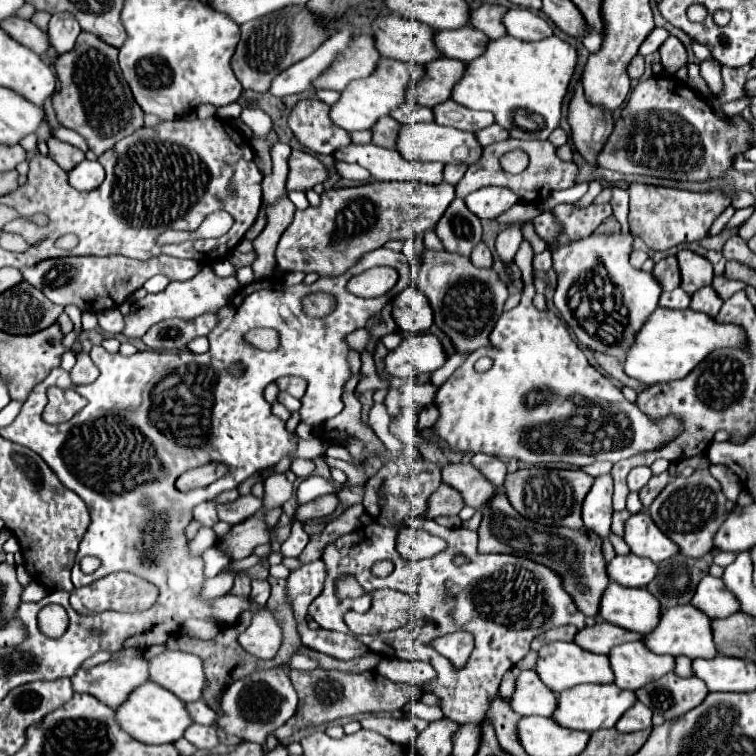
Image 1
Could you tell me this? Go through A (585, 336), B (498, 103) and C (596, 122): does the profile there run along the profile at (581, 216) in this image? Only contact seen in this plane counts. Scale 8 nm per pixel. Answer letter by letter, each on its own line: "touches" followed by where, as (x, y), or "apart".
A: touches (572, 240)
B: apart
C: apart

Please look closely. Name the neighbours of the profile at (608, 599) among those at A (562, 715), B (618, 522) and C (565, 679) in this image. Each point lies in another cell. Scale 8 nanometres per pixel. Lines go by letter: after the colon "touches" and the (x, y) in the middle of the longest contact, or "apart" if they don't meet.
A: apart
B: apart
C: apart

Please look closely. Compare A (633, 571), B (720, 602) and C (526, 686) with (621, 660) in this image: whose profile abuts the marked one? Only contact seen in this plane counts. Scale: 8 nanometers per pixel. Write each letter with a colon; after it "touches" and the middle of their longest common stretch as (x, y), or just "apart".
A: apart
B: apart
C: apart

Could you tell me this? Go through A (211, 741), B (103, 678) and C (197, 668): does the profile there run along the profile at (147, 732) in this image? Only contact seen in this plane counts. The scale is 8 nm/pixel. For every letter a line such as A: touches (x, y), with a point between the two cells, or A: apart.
A: touches (186, 728)
B: touches (132, 693)
C: touches (169, 690)

